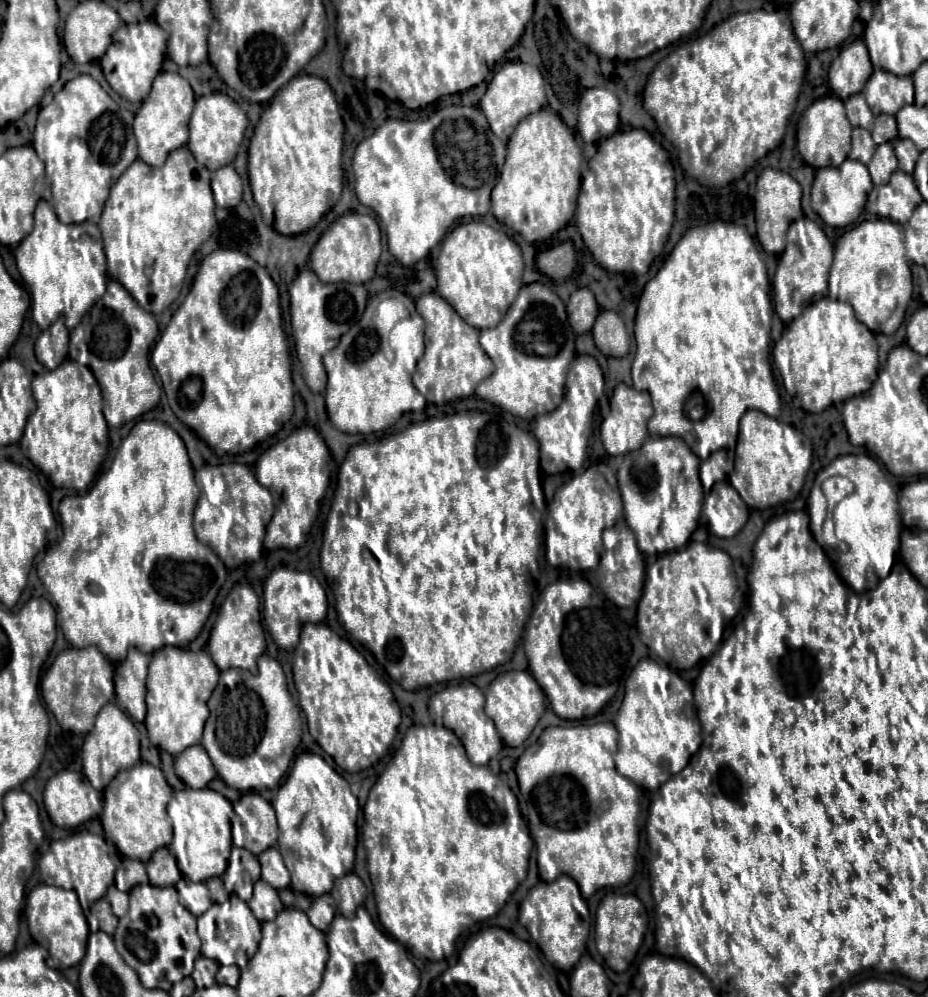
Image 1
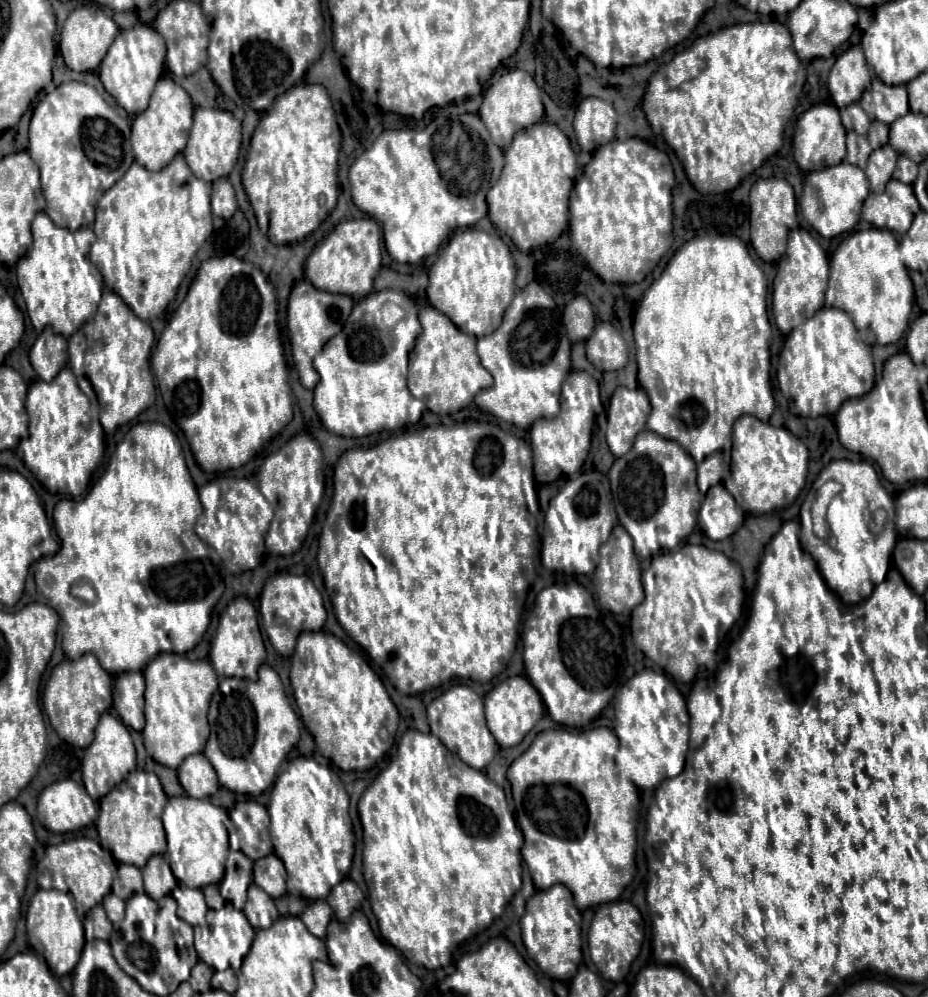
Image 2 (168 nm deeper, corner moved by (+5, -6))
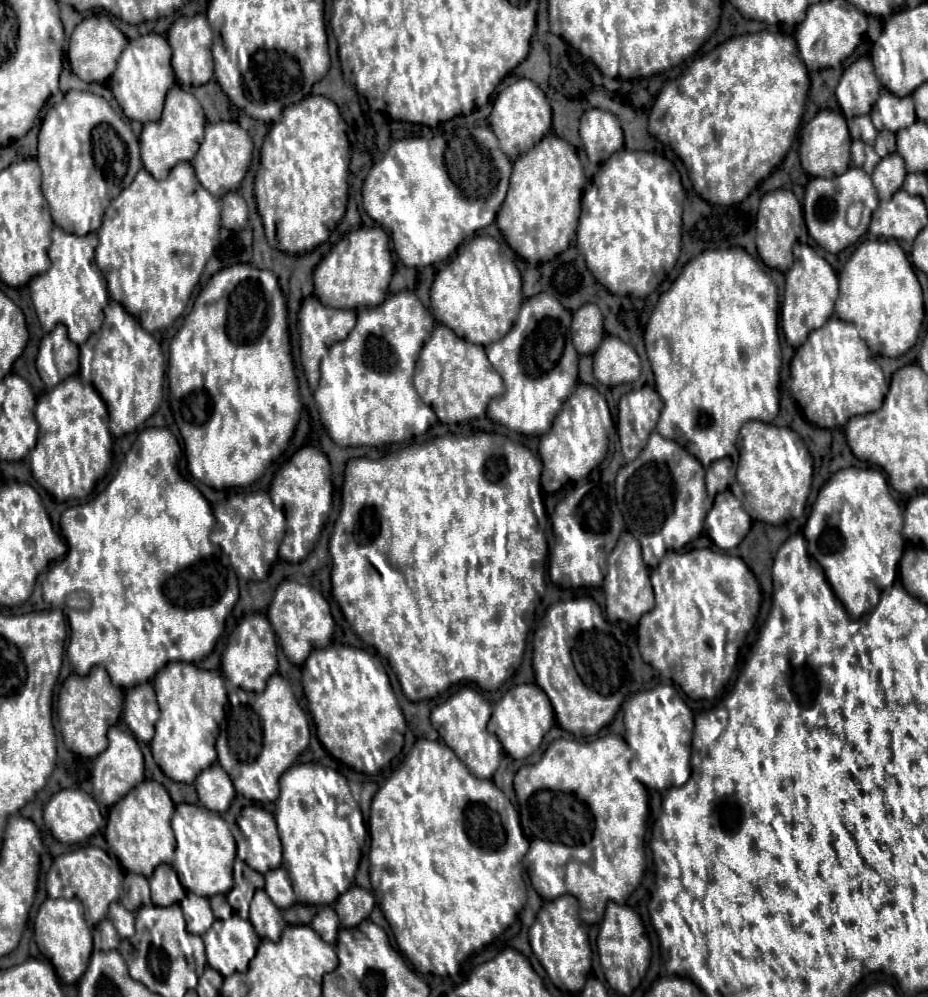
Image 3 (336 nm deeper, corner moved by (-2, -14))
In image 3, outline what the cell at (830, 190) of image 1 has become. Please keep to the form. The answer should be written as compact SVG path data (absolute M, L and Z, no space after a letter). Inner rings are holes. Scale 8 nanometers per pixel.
M850 167L844 175L840 175L836 179L820 179L820 177L814 177L806 185L806 199L804 199L804 219L806 219L806 227L808 227L808 233L812 235L812 239L822 249L826 249L828 253L838 253L838 251L846 249L848 245L856 243L860 239L860 235L866 233L868 223L870 223L870 215L872 215L872 211L876 207L878 207L876 189L872 185L870 175L864 169L860 169L860 167ZM854 203L862 203L864 205L862 219L860 219L860 223L858 223L856 229L852 229L846 223L846 211Z

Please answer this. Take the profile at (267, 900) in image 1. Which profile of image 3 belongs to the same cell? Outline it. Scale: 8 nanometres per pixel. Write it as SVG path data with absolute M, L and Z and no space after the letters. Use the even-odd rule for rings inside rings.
M264 889L256 891L256 895L250 903L250 923L262 939L270 939L270 941L280 939L284 921L282 921L280 909L274 907L274 903L268 899Z

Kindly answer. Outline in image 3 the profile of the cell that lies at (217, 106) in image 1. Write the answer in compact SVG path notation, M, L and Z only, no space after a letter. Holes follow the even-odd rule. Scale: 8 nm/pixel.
M218 121L218 123L206 123L206 137L190 163L202 187L208 189L214 197L222 197L224 193L236 191L240 187L250 167L250 159L252 159L250 135L236 121Z

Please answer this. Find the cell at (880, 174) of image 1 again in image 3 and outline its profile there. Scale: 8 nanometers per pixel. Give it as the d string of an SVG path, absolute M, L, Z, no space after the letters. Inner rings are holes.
M892 153L892 155L886 155L884 159L880 159L880 163L876 165L876 169L872 173L872 181L878 191L878 197L890 199L902 187L904 177L906 177L906 167L898 153Z

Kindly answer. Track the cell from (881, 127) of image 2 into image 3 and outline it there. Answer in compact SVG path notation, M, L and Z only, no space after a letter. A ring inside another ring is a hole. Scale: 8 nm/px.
M880 131L876 138L876 145L874 145L876 153L880 158L896 151L896 136L889 131Z

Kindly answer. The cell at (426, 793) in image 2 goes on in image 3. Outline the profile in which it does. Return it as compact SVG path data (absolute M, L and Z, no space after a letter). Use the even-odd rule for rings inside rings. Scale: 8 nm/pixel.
M418 739L410 753L406 755L404 763L400 765L398 771L384 783L384 787L378 789L378 793L372 799L372 811L370 811L367 821L370 839L370 881L372 881L372 891L376 895L378 905L382 907L382 913L386 921L390 923L390 929L394 933L394 939L400 947L400 953L408 957L408 961L414 965L418 973L432 973L439 976L454 976L461 970L461 964L472 956L472 951L480 951L484 945L488 945L494 937L498 937L504 929L508 929L514 919L518 917L520 909L526 903L526 883L522 877L522 859L528 851L528 839L524 837L520 824L519 814L516 813L510 799L498 789L490 779L478 779L468 771L468 767L456 759L454 751L444 745L442 741L428 741L428 739ZM498 801L498 805L496 805ZM380 871L380 879L372 879Z

